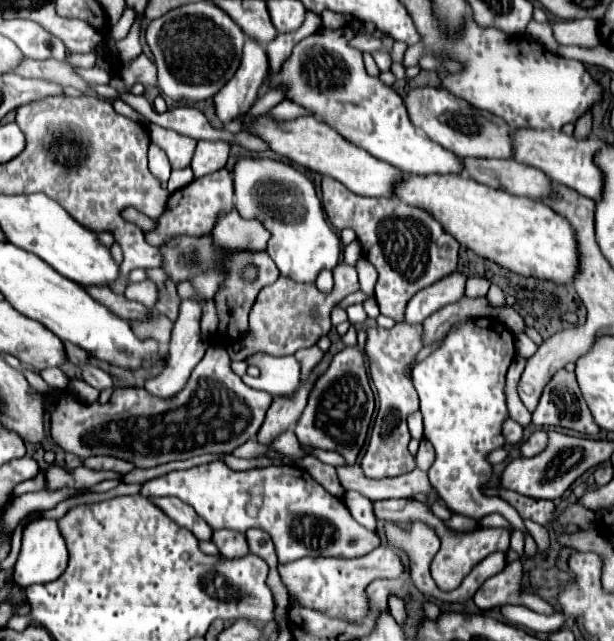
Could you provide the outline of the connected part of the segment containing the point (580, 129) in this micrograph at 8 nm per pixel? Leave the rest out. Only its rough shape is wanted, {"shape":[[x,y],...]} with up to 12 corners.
{"shape":[[587,111],[575,123],[575,137],[587,139],[591,135],[593,111]]}

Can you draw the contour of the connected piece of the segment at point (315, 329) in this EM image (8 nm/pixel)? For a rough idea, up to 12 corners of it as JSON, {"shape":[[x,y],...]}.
{"shape":[[355,265],[329,295],[279,277],[249,313],[232,361],[293,355],[327,335],[331,305],[359,291]]}

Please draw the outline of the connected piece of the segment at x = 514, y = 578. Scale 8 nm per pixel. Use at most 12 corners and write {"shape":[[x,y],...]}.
{"shape":[[521,561],[487,579],[473,601],[481,610],[521,603],[553,611],[537,595],[521,593]]}

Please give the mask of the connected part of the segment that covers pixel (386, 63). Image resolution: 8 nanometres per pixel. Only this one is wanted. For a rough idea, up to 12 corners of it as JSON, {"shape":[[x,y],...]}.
{"shape":[[385,49],[373,51],[381,71],[391,69],[391,57]]}

